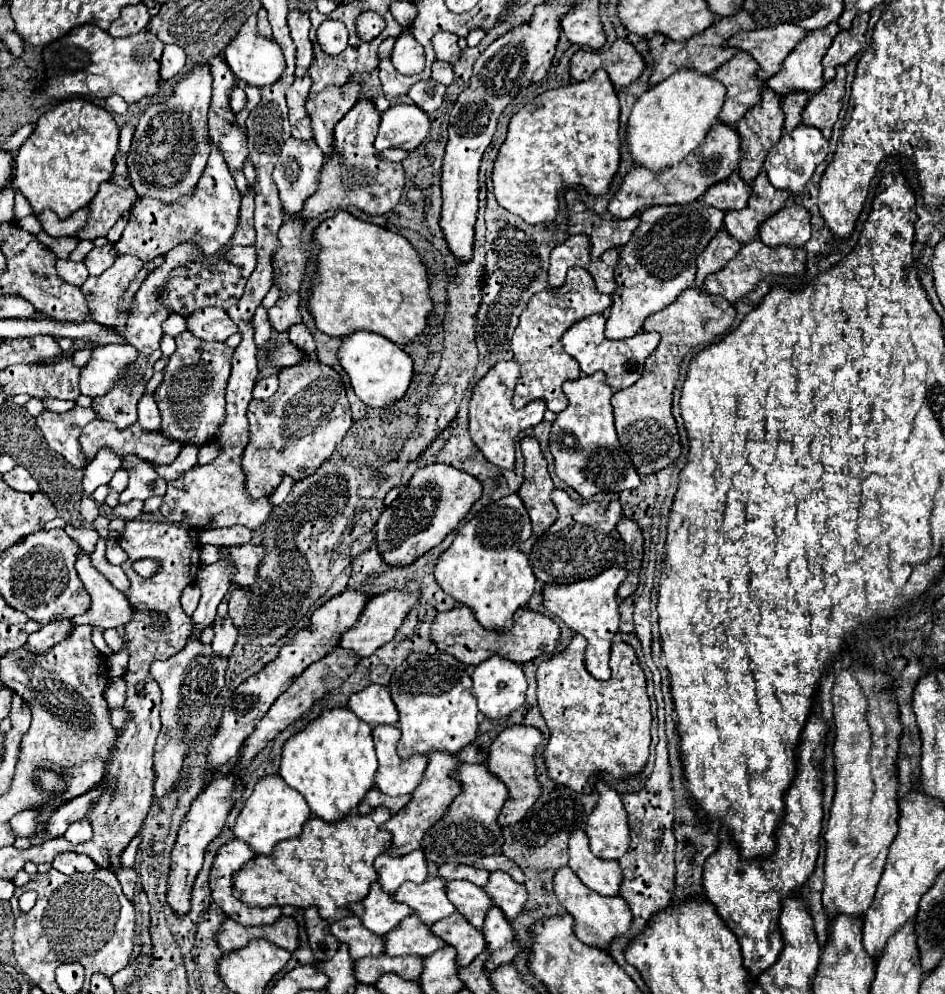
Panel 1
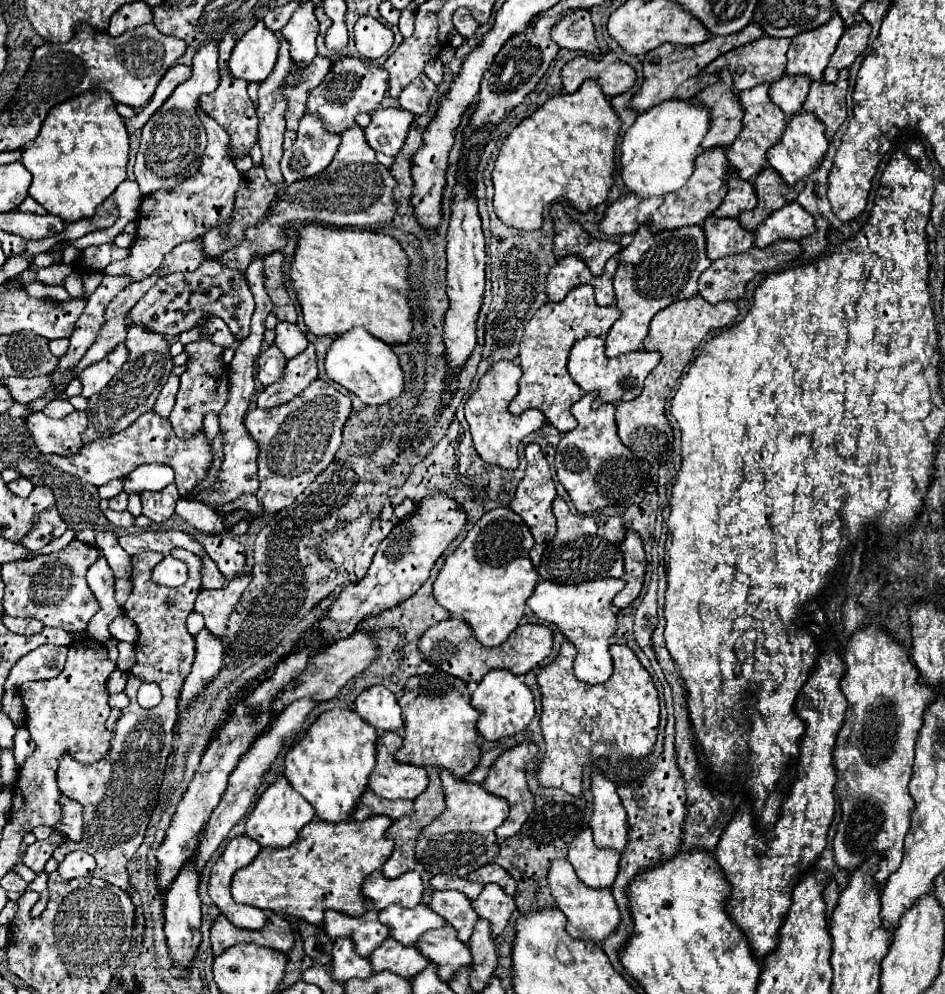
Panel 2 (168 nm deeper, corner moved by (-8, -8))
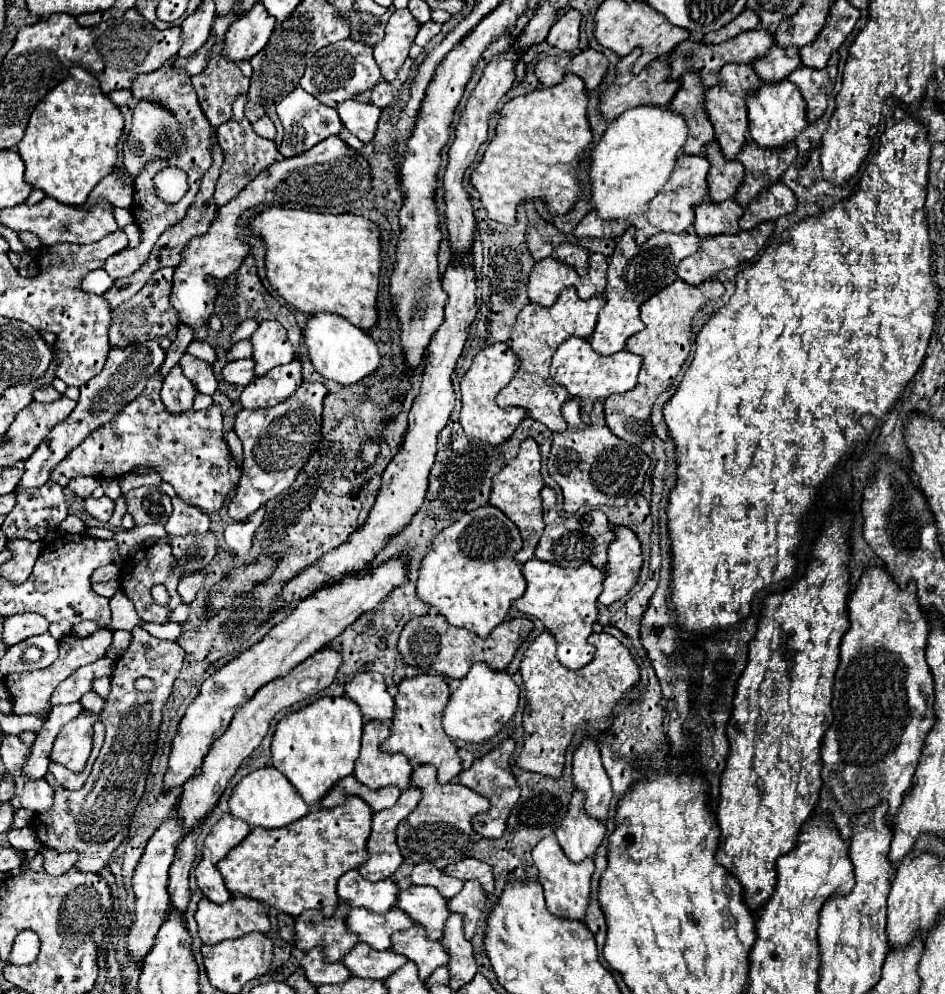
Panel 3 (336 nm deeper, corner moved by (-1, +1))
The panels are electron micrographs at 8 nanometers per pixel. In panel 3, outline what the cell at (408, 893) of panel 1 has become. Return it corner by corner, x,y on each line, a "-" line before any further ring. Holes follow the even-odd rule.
353,908
347,914
345,924
349,926
349,930
353,930
353,934
359,936
361,942
365,942
369,948
381,952
381,950
389,948
391,934
413,926
413,920
399,908
393,908
385,914
373,914
363,908

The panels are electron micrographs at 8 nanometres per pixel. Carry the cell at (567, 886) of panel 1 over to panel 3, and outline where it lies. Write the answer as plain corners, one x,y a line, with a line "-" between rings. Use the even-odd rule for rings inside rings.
545,836
535,848
533,848
533,862
539,870
539,882
545,890
545,904
547,910
553,916
569,918
569,920
585,920
587,904
589,904
589,892
591,892
591,874
593,874
593,860
585,858
585,862
569,862
565,858
565,852
561,850
557,838

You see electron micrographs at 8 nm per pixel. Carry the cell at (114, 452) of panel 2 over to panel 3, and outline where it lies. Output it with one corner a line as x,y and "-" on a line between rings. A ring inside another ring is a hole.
157,370
145,390
121,408
105,426
99,426
89,434
67,458
51,472
51,480
67,486
75,476
95,478
121,478
139,466
153,468
169,482
177,496
187,504
203,508
205,512
217,512
233,492
241,478
237,460
231,448
223,440
223,410
213,404
209,410
185,410
185,414
169,414
159,398
161,372

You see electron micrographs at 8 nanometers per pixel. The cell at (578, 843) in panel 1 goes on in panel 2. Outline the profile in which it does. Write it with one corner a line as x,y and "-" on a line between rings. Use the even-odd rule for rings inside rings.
584,829
570,843
568,861
584,885
592,889
612,889
618,875
620,853
612,849
598,849
592,841
592,831

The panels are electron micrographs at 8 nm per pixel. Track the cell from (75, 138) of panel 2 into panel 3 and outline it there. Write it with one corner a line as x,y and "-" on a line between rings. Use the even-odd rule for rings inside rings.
79,66
69,70
69,76
59,82
41,102
35,106
23,142
19,144
19,154
25,162
25,178
33,188
43,190
47,196
71,204
81,206
87,202
89,192
99,184
101,178
113,172
115,158
117,158
117,142
123,132
123,114
119,108
101,92
99,82

